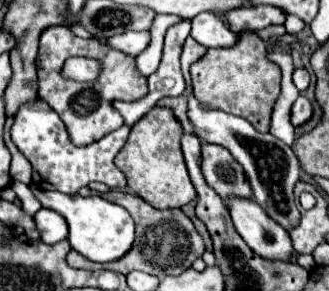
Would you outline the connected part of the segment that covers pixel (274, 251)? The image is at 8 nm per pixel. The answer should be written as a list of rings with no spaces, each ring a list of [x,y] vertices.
[[[227,198],[225,200],[231,220],[235,224],[235,230],[243,236],[247,246],[257,252],[265,260],[281,260],[289,262],[293,258],[293,244],[289,232],[275,224],[255,200],[243,200],[243,198]]]

